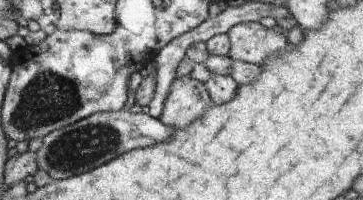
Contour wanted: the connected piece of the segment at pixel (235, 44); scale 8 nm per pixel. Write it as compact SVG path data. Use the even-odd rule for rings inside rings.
M242 22L236 24L227 33L231 41L229 57L244 63L258 64L262 67L269 56L280 55L290 49L290 43L282 34L276 33L272 28L262 26L260 22Z

